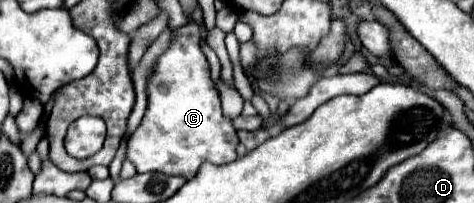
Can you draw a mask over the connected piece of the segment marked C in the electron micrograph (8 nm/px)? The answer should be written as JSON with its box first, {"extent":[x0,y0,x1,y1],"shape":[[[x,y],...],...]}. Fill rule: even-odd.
{"extent":[128,22,238,180],"shape":[[[190,22],[172,34],[168,50],[158,58],[156,72],[148,82],[148,108],[142,118],[140,128],[130,136],[128,160],[138,172],[164,172],[168,176],[182,176],[186,180],[194,178],[204,162],[228,164],[236,160],[238,134],[232,120],[222,114],[220,94],[210,78],[210,64],[200,50],[200,24]]]}

